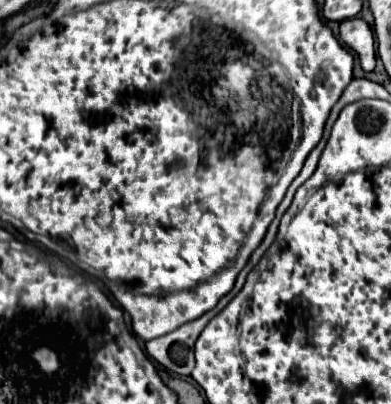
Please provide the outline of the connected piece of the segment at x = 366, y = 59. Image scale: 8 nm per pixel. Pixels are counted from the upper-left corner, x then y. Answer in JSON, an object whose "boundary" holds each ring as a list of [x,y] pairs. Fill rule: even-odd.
{"boundary":[[[363,18],[343,20],[339,26],[339,38],[359,56],[363,72],[375,68],[375,40],[369,24]]]}

